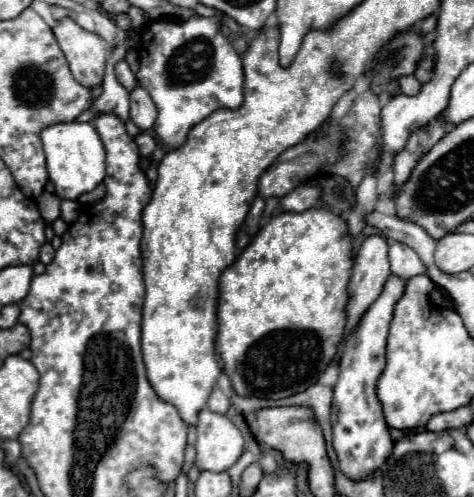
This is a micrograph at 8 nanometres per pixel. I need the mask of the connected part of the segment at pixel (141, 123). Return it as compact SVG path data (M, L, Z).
M141 86L131 90L131 120L141 130L151 130L157 118L157 108L149 96L149 92Z

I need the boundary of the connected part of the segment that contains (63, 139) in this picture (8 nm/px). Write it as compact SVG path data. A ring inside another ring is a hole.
M91 122L53 124L41 132L41 142L43 142L45 156L47 156L49 180L55 184L55 192L61 200L77 200L81 194L91 192L97 184L103 182L103 178L105 178L105 148L103 148L103 142L101 142L101 138Z

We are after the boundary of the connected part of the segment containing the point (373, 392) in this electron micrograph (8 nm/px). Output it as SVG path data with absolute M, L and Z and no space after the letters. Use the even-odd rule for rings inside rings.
M393 274L383 286L381 296L375 300L375 304L371 304L371 308L361 316L361 322L341 344L339 380L333 388L333 408L331 408L333 448L337 452L341 470L353 480L369 476L371 472L379 470L393 448L389 426L383 416L383 406L377 398L377 380L387 364L385 358L387 324L391 322L391 312L399 296L403 296L403 288L405 280Z

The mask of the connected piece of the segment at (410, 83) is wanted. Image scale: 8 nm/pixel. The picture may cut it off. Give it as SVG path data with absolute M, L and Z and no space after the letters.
M403 76L403 78L399 78L399 86L401 86L403 94L417 94L419 88L421 88L421 84L417 82L415 76Z

